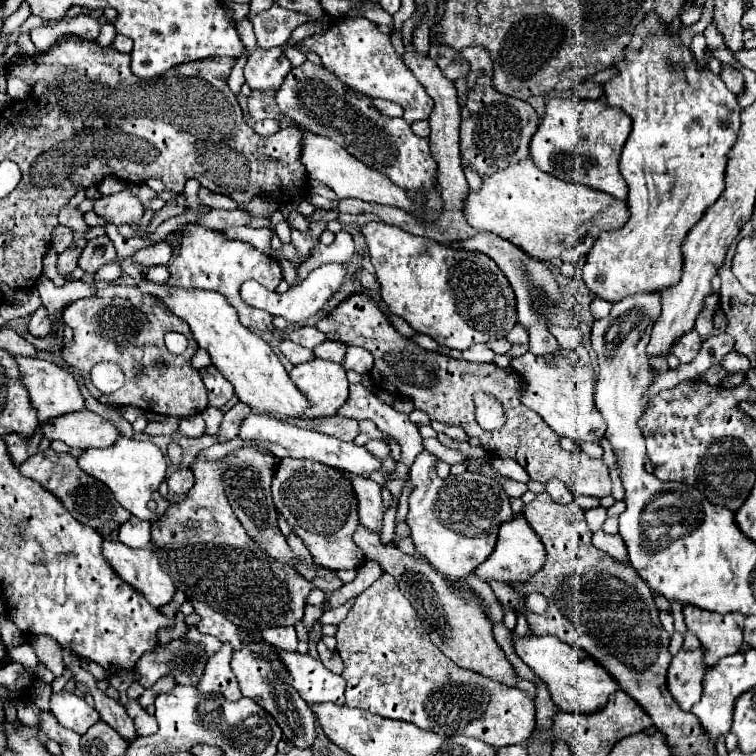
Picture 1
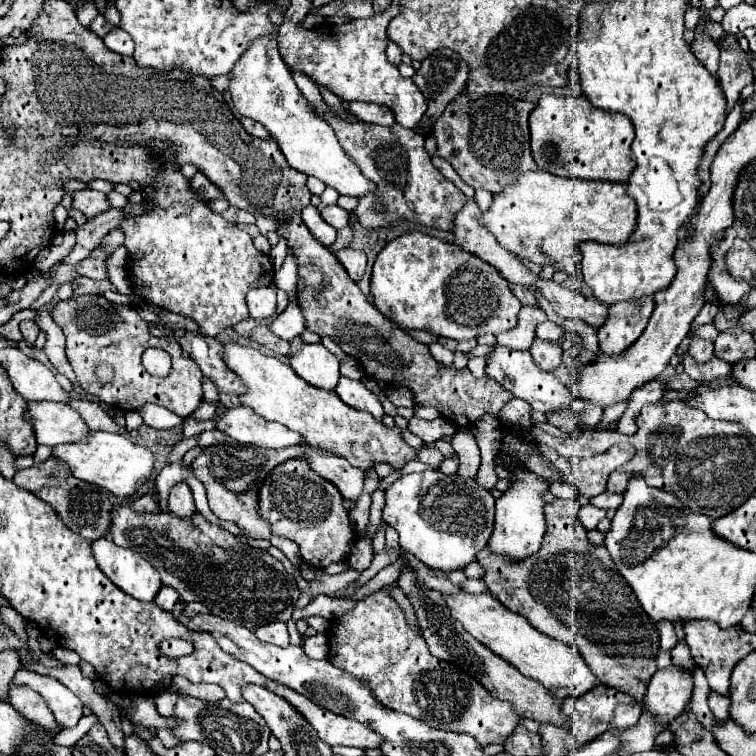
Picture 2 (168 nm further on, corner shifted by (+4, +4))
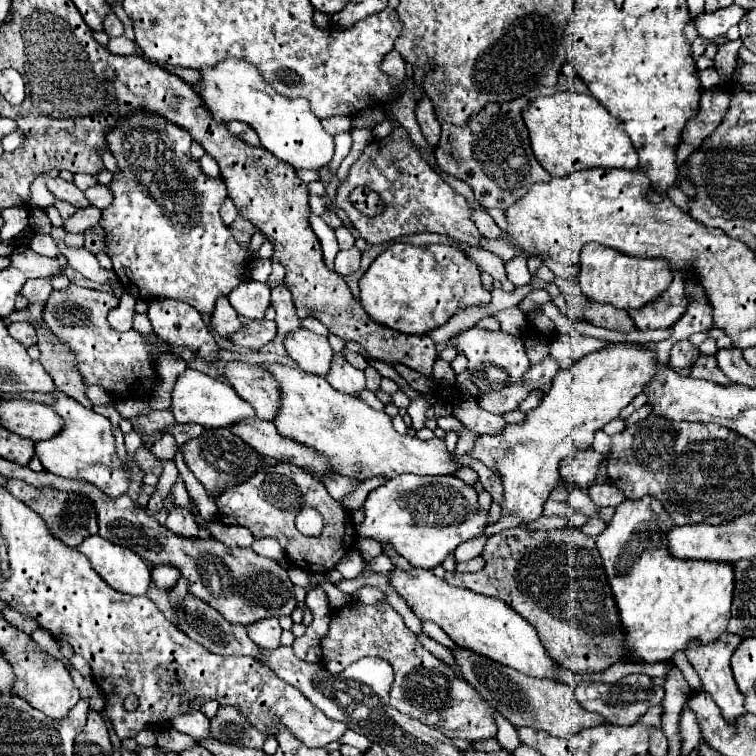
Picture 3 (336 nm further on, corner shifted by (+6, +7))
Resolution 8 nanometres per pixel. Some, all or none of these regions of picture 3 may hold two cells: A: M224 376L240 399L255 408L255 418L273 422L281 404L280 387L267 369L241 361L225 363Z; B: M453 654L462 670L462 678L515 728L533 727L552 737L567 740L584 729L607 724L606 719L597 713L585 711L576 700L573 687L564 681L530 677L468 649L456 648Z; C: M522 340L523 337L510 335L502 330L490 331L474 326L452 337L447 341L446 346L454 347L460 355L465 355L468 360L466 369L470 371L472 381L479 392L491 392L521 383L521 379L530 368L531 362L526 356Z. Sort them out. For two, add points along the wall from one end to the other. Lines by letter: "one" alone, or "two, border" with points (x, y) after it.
A: one
B: one
C: one

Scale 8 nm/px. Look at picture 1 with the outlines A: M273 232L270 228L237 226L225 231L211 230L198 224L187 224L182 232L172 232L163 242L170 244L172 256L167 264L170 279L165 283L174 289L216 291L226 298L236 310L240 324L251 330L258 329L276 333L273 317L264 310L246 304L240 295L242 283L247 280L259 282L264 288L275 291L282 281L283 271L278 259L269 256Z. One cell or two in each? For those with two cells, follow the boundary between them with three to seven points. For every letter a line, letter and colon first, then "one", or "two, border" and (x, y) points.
A: two, border (225, 231), (231, 238), (242, 238), (268, 255)

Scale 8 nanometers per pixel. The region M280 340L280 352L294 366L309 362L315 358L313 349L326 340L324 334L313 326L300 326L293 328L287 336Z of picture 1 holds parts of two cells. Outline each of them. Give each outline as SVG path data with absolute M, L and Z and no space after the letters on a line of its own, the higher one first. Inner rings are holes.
M306 325L293 328L288 332L286 337L299 346L310 350L313 350L315 346L326 340L326 337L324 337L324 334L320 330L316 329L316 327Z
M282 336L282 338L283 339L280 340L279 345L280 352L294 366L304 362L309 362L311 359L315 358L313 350L299 346L298 344L290 341L286 336Z

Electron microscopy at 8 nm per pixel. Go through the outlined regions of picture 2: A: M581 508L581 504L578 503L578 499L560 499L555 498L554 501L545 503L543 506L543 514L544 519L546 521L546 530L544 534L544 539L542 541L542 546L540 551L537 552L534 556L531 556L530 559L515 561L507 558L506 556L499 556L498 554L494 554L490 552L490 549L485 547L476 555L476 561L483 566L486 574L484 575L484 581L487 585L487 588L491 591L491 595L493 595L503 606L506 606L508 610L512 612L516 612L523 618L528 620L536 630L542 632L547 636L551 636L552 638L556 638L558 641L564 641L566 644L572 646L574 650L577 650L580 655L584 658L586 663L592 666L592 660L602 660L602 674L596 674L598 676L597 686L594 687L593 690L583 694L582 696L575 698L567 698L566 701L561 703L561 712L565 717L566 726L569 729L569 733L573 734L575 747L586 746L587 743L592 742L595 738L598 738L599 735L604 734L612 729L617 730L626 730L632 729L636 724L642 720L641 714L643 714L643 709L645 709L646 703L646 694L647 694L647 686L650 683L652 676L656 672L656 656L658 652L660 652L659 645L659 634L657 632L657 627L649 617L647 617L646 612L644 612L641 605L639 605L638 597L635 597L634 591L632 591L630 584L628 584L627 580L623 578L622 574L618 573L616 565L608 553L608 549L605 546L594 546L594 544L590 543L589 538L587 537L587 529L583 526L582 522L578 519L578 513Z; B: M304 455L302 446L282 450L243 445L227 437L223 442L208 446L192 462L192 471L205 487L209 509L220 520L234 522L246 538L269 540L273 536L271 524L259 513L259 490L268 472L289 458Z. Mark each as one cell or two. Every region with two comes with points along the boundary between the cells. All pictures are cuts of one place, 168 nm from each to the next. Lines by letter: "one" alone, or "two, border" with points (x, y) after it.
A: two, border (598, 684), (610, 685), (628, 694), (640, 704), (642, 709)
B: one

